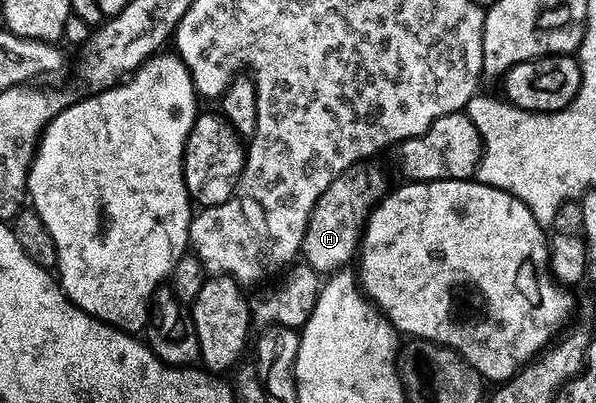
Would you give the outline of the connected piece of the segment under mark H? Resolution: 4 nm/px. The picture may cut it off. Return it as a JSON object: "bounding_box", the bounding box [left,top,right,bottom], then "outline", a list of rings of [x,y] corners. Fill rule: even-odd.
{"bounding_box":[300,161,385,276],"outline":[[[372,161],[357,162],[347,168],[331,184],[327,192],[319,196],[315,208],[309,217],[307,232],[303,236],[300,257],[317,275],[328,276],[354,261],[359,250],[359,239],[365,229],[365,221],[373,207],[385,197],[385,174]]]}

